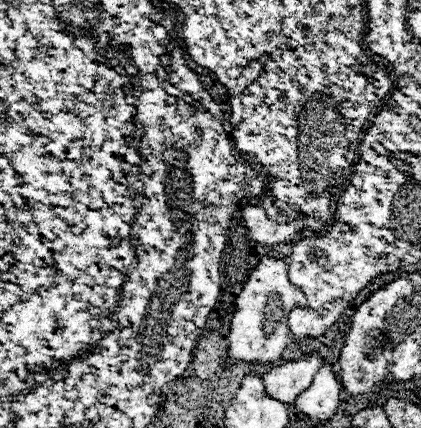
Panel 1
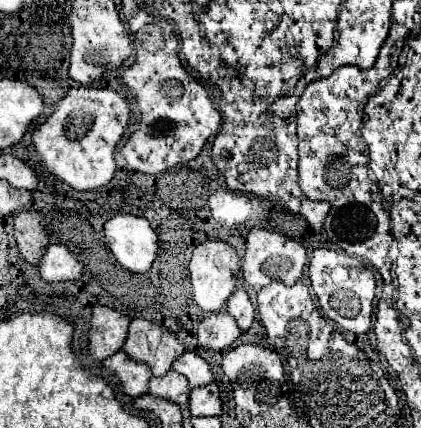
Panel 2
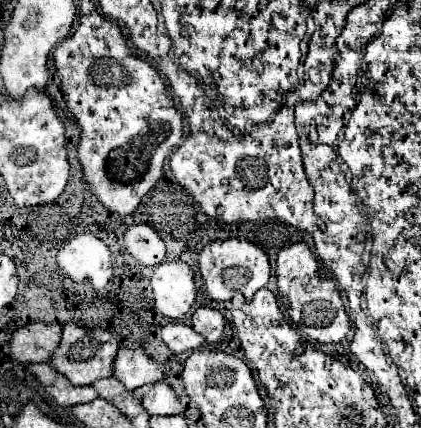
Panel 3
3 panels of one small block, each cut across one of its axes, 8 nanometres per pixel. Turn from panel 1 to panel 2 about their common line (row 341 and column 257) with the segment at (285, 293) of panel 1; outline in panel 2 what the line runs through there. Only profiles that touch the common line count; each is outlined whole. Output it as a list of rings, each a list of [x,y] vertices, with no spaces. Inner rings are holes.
[[[252,228],[248,238],[246,238],[246,254],[242,260],[242,274],[244,274],[244,284],[250,288],[264,288],[266,284],[280,280],[286,286],[292,286],[294,282],[298,282],[304,274],[304,266],[306,266],[306,250],[302,244],[298,244],[292,238],[286,238],[282,234],[276,232],[268,232],[268,230],[260,230],[260,228]]]

